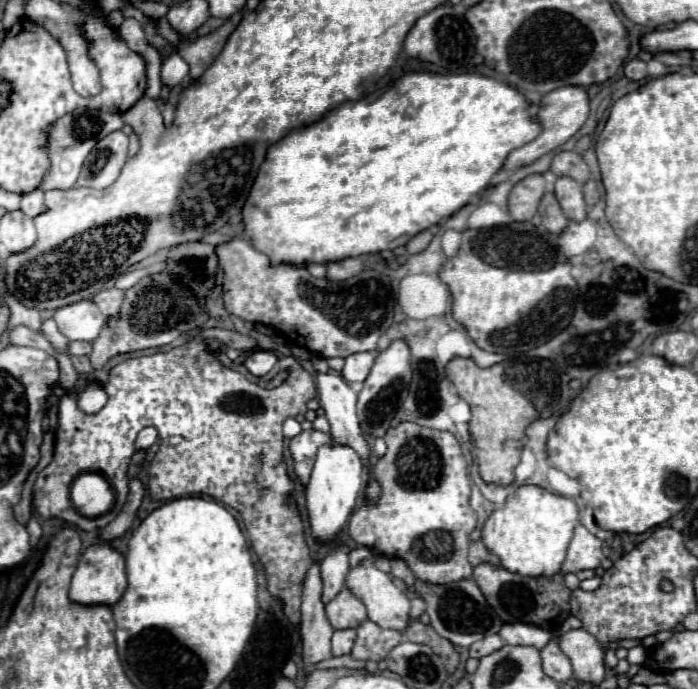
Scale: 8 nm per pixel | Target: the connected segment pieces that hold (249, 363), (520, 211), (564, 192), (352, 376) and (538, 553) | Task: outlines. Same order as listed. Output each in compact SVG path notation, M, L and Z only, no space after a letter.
M254 350L254 352L246 358L244 366L248 368L250 374L254 374L254 376L264 376L266 372L270 372L270 370L274 368L276 360L278 360L278 358L276 358L272 352L266 352L266 350Z
M530 174L524 180L520 180L508 198L510 214L518 222L532 220L532 216L538 210L538 204L544 196L544 178L542 174Z
M560 176L554 184L554 194L560 202L560 208L564 210L564 216L568 220L584 220L586 218L586 202L582 198L582 184L576 180L570 180L568 176Z
M358 352L358 354L350 354L344 360L344 368L342 368L342 378L346 382L364 382L366 376L370 374L370 368L374 364L374 358L370 352Z
M520 486L512 496L506 498L504 508L490 514L486 524L482 526L482 542L484 546L498 556L500 564L520 576L554 576L560 572L560 566L566 558L568 544L572 540L572 532L578 526L578 508L572 498L552 494L540 486Z

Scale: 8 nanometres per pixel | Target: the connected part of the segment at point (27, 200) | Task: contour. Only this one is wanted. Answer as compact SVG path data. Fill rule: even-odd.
M34 190L34 192L30 192L30 194L22 194L20 210L22 210L26 216L30 216L30 218L46 212L46 206L44 206L44 200L42 200L42 192L40 192L40 190Z

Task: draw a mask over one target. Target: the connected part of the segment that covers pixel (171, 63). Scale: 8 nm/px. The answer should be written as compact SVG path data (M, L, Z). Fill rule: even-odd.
M168 52L162 58L162 82L168 88L174 88L178 84L182 84L188 78L188 64L176 54L176 52Z

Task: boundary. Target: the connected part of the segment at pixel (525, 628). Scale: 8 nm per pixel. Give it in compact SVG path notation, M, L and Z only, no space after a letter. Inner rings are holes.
M522 622L504 624L498 634L502 636L502 640L506 644L536 646L538 650L542 650L550 640L550 632L546 632L546 630L542 630L542 628L534 626L534 624L522 624Z

